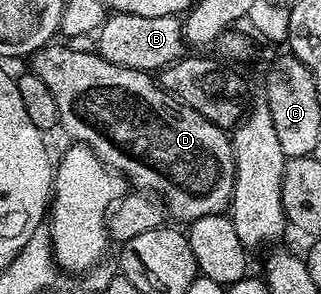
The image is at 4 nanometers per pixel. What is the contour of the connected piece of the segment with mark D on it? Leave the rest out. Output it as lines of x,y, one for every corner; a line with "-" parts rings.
48,45
30,56
29,64
31,63
31,67
29,67
29,71
30,74
41,77
41,81
45,81
45,85
49,85
49,93
53,93
53,101
57,101
57,113
59,114
58,126
63,128
63,134
68,140
85,146
93,154
98,155
106,167
111,168
112,171
119,172
132,188
158,197
166,208
166,214
171,219
172,217
175,219
184,219
184,224
190,225
194,219
209,217
210,215
222,215
230,208
231,194
233,193
233,185
235,184
235,158
233,157
233,149
231,148
231,136
224,128
213,125
213,121
201,117
201,113
197,113
197,109
193,109
189,104
169,94
146,71
113,65
109,61
102,59
94,50
79,51
76,47
70,45
64,45
64,47
55,46

